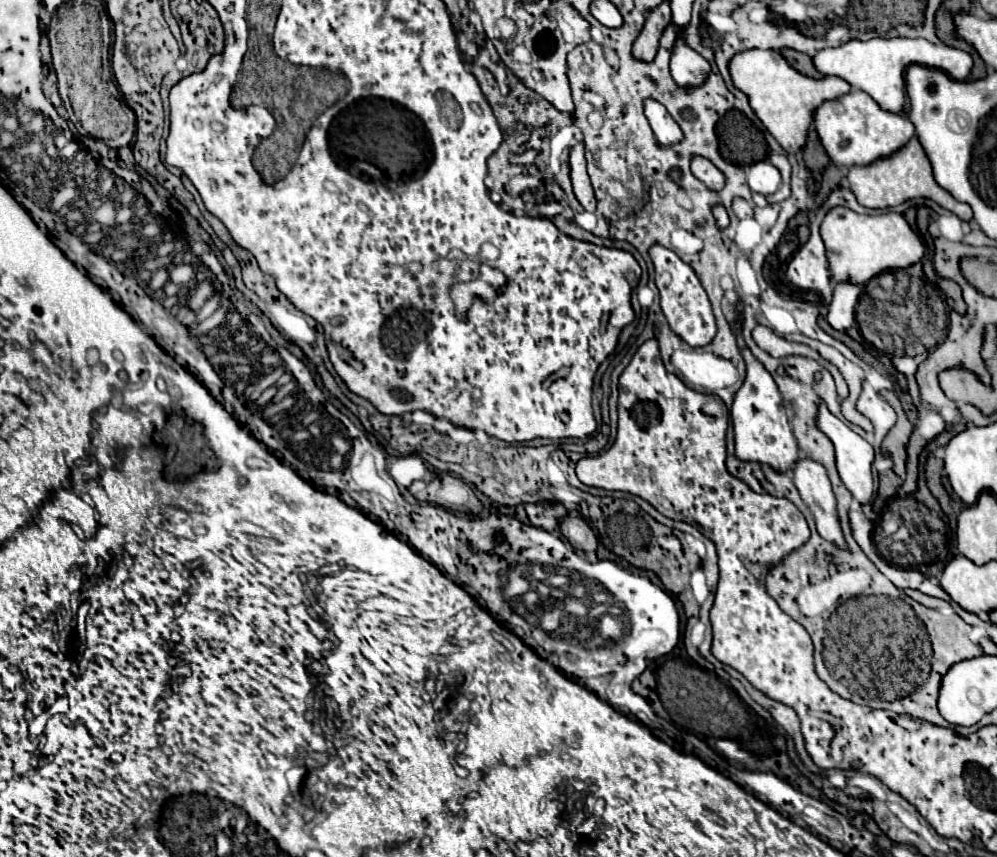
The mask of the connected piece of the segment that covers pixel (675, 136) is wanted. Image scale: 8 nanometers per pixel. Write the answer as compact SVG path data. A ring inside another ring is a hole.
M645 99L645 117L661 145L675 145L683 141L683 131L675 123L675 119L667 113L667 109L655 101L655 99Z

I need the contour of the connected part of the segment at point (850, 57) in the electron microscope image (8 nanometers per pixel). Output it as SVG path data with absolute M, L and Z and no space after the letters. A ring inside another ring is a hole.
M851 39L839 47L821 49L813 57L813 63L819 73L845 79L851 87L865 91L883 109L891 113L899 113L903 109L903 93L905 93L903 73L911 63L931 67L931 69L933 67L941 69L957 81L963 81L971 73L971 67L973 67L973 59L969 53L947 47L943 43L933 45L927 39L869 39L869 41Z

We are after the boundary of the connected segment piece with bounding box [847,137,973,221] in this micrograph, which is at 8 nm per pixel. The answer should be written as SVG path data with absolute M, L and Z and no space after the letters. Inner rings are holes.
M911 137L907 145L903 145L901 149L897 149L895 153L881 157L869 165L853 165L847 171L847 181L849 181L849 189L853 191L853 195L857 197L857 201L865 207L871 209L885 209L885 207L895 207L903 201L915 199L915 197L925 197L935 201L937 205L941 205L943 209L955 213L959 219L969 221L973 217L971 207L967 203L959 203L957 199L951 197L951 193L947 193L943 187L939 187L933 179L931 173L931 163L921 147L921 143L917 141L917 137Z

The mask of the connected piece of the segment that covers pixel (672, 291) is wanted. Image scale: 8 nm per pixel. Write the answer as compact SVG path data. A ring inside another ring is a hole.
M653 245L649 249L649 257L653 261L655 267L655 285L661 293L661 309L663 315L669 323L669 327L675 331L673 325L681 325L681 333L677 333L685 343L689 343L691 347L703 347L707 343L711 343L711 339L715 337L715 317L711 311L711 303L707 299L707 293L699 281L699 277L695 275L695 271L681 261L671 249L663 247L663 245Z

